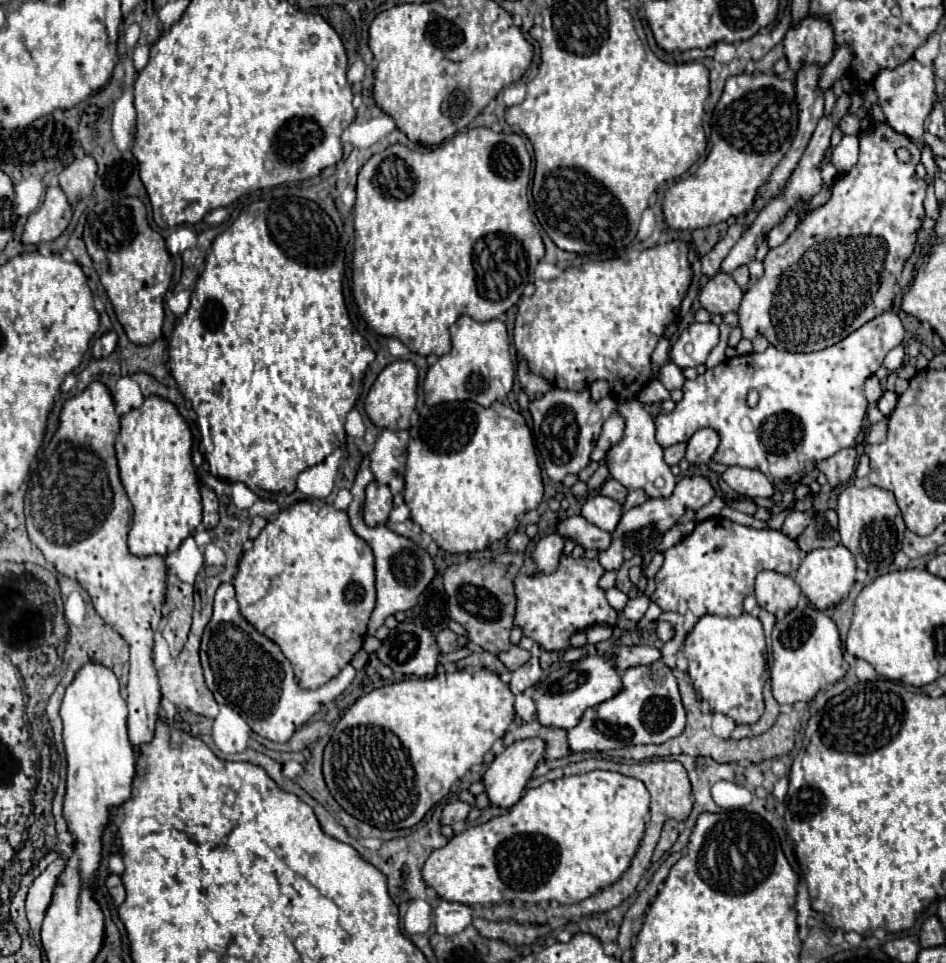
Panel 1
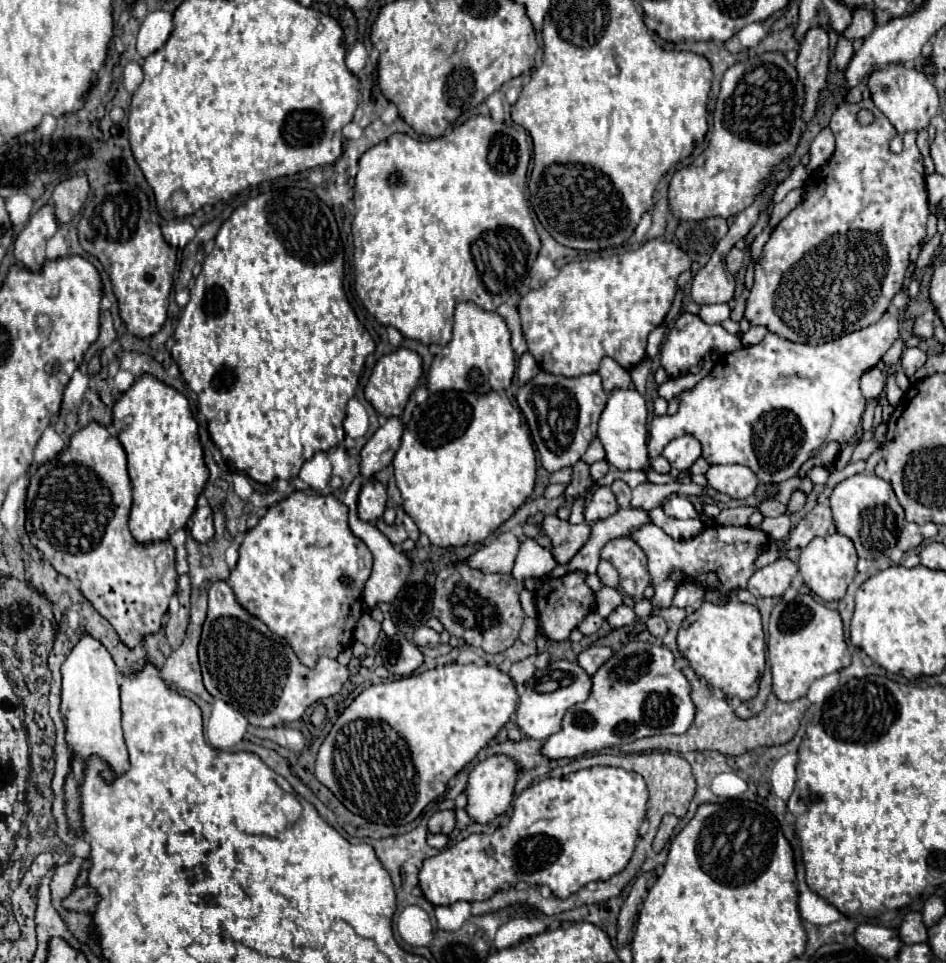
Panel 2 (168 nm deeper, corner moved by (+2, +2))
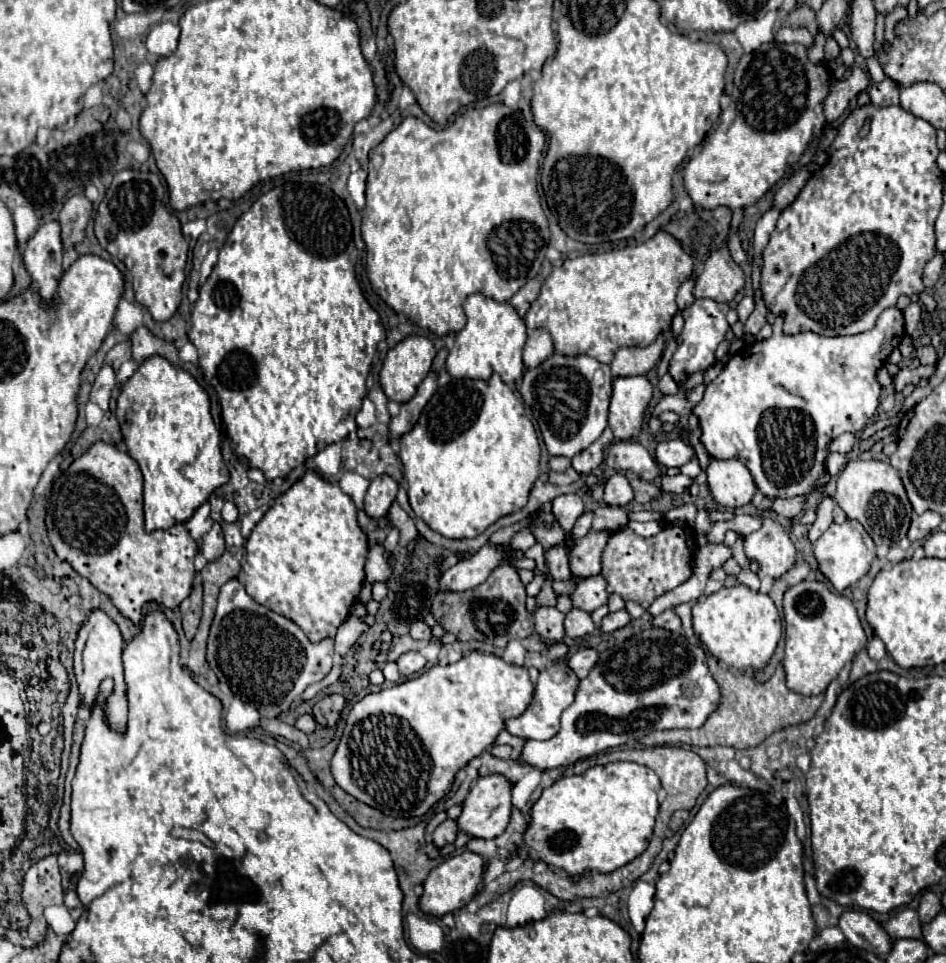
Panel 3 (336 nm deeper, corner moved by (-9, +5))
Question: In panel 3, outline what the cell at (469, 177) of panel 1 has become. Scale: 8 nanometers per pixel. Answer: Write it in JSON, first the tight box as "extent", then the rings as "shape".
{"extent":[363,104,549,336],"shape":[[[489,104],[485,108],[469,108],[459,114],[445,128],[431,128],[419,118],[405,118],[395,130],[391,130],[373,150],[369,162],[369,178],[367,178],[367,206],[363,210],[363,240],[367,246],[367,278],[373,290],[395,310],[403,312],[415,324],[429,328],[437,336],[445,336],[449,332],[459,332],[465,326],[463,302],[469,294],[485,294],[495,298],[497,302],[509,302],[511,296],[525,286],[531,278],[539,274],[541,262],[545,258],[549,246],[549,222],[541,208],[541,198],[537,194],[539,160],[545,148],[545,134],[539,126],[529,124],[521,112],[507,108],[505,104]]]}

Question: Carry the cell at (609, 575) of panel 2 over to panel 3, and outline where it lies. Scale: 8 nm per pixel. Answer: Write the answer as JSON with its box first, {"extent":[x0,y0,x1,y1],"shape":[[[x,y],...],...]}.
{"extent":[571,574,607,612],"shape":[[[597,574],[597,576],[585,578],[575,588],[575,592],[571,594],[571,600],[573,600],[575,608],[581,608],[585,612],[593,612],[599,606],[607,604],[607,592],[605,592],[605,580],[603,580],[603,576]]]}

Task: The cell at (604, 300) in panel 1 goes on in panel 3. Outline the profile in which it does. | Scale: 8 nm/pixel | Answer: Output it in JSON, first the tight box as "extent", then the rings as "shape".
{"extent":[525,232,693,364],"shape":[[[657,232],[653,238],[639,246],[611,250],[605,254],[585,254],[573,260],[565,260],[559,268],[553,268],[551,276],[543,282],[537,300],[525,314],[527,328],[545,328],[551,332],[555,352],[561,354],[587,354],[603,364],[611,364],[613,354],[625,346],[647,346],[671,326],[671,318],[677,312],[675,296],[679,286],[693,274],[691,256],[683,252],[677,238],[667,232]]]}

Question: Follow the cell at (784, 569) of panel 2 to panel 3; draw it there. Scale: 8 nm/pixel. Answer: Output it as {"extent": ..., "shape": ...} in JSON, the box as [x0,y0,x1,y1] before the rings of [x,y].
{"extent":[743,518,795,578],"shape":[[[763,518],[763,526],[757,532],[751,532],[749,536],[743,538],[743,546],[745,546],[747,560],[757,562],[757,566],[759,566],[757,576],[759,578],[763,578],[763,576],[779,578],[781,574],[785,574],[795,564],[795,546],[789,540],[789,532],[771,518]]]}

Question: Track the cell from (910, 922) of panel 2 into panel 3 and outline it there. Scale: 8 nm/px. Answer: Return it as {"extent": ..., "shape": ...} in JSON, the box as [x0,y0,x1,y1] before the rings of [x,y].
{"extent":[883,908,921,938],"shape":[[[903,908],[893,916],[883,924],[891,938],[921,938],[921,922],[915,910]]]}

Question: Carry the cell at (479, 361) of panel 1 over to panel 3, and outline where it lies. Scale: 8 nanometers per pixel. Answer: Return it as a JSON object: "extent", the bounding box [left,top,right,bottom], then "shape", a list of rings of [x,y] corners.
{"extent":[447,294,527,386],"shape":[[[471,294],[465,300],[467,324],[457,334],[455,346],[447,356],[447,372],[453,378],[477,378],[487,380],[493,372],[497,372],[505,384],[513,386],[523,376],[523,346],[527,340],[525,320],[517,314],[517,310],[509,302],[497,302],[483,294]]]}

